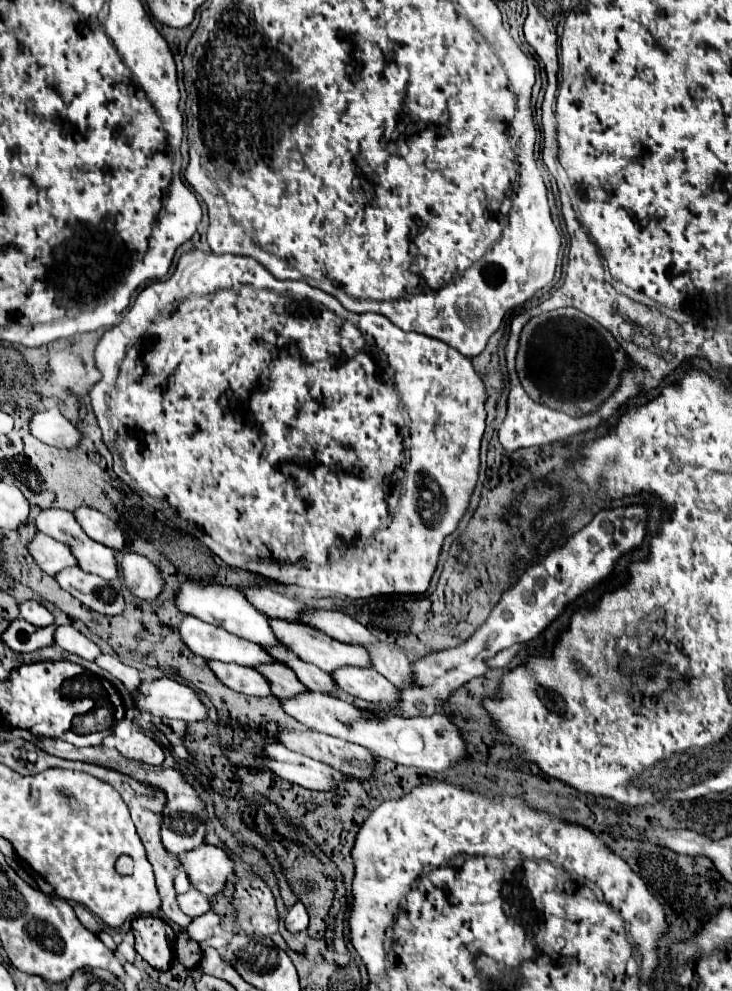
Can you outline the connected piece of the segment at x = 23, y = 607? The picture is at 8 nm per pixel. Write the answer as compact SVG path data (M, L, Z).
M25 601L19 605L19 617L35 627L49 627L53 625L53 615L37 601Z

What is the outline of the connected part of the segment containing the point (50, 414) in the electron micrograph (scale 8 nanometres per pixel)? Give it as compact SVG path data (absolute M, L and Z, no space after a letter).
M57 407L43 413L33 413L29 419L29 431L35 439L59 449L75 447L81 441L79 431L59 413Z

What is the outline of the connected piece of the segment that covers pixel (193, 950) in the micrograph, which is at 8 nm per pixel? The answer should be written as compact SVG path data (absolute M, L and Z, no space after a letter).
M179 931L177 933L177 941L175 941L175 957L185 965L185 967L197 967L201 963L201 949L197 945L197 941L193 941L187 931Z

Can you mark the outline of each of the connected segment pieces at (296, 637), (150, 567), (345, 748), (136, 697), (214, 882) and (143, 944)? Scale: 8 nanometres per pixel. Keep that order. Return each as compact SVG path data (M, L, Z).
M269 619L269 625L273 629L273 635L277 637L277 641L281 641L281 645L285 645L289 651L297 653L303 661L309 661L313 665L317 665L319 669L331 673L333 669L341 667L341 665L361 665L361 667L369 667L369 657L365 657L365 649L361 649L359 645L347 645L341 643L337 639L331 639L329 635L301 625L301 623L289 623L285 619Z
M125 553L119 565L127 589L139 599L155 599L163 589L159 569L137 553Z
M283 729L277 733L277 741L295 753L303 753L305 757L327 763L347 775L369 777L369 769L373 769L373 757L367 749L319 731Z
M141 681L141 685L131 691L133 705L147 715L153 717L169 717L169 719L181 719L181 721L205 721L207 709L201 703L201 699L195 695L195 691L173 691L173 685L157 685L155 681Z
M201 845L179 855L177 859L191 885L205 897L213 897L215 893L219 893L227 877L233 875L233 863L221 847Z
M137 917L131 923L135 935L135 951L159 971L167 971L173 961L175 931L159 917Z

